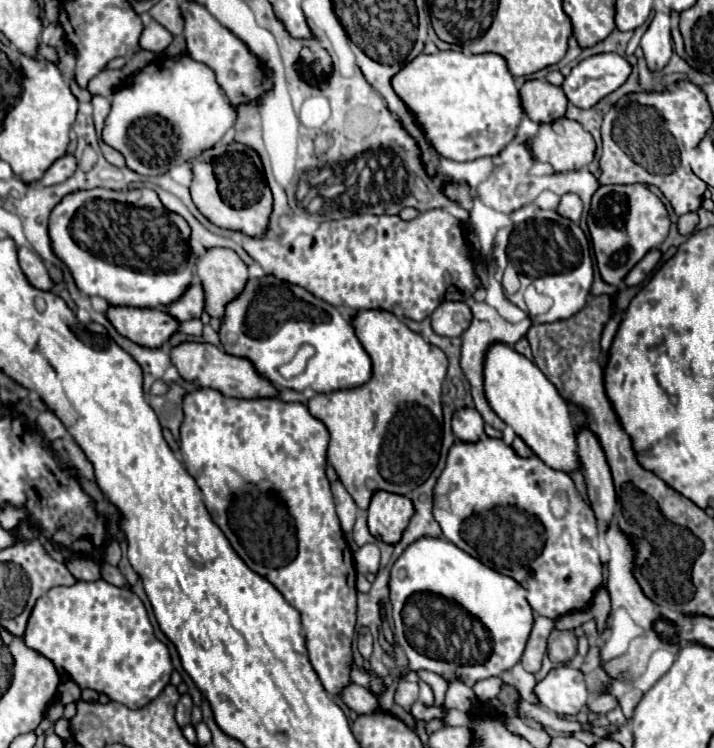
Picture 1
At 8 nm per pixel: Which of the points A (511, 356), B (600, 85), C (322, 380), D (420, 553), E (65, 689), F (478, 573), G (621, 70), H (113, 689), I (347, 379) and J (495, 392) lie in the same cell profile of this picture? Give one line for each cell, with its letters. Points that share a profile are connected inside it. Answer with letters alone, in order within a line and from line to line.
A J
B G
C I
D F
E
H

